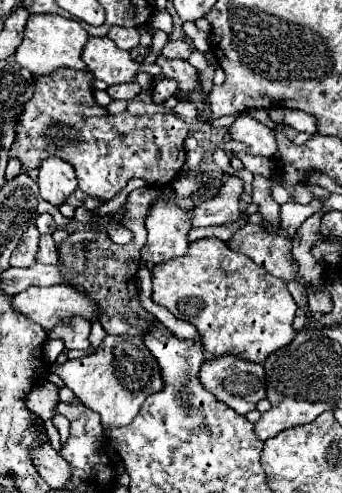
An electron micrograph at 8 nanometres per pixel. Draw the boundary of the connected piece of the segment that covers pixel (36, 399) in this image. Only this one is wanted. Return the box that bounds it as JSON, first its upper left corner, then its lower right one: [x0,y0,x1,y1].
[24,381,58,439]

